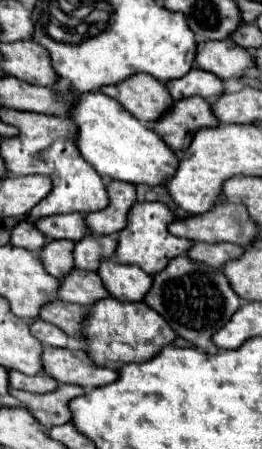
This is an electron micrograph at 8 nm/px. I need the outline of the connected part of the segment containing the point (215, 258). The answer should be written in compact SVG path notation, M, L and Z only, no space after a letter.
M194 242L190 250L186 252L192 260L204 262L212 268L222 268L226 260L238 258L244 252L242 246L238 244L228 244L228 242L216 242L216 244L204 244L204 242Z

